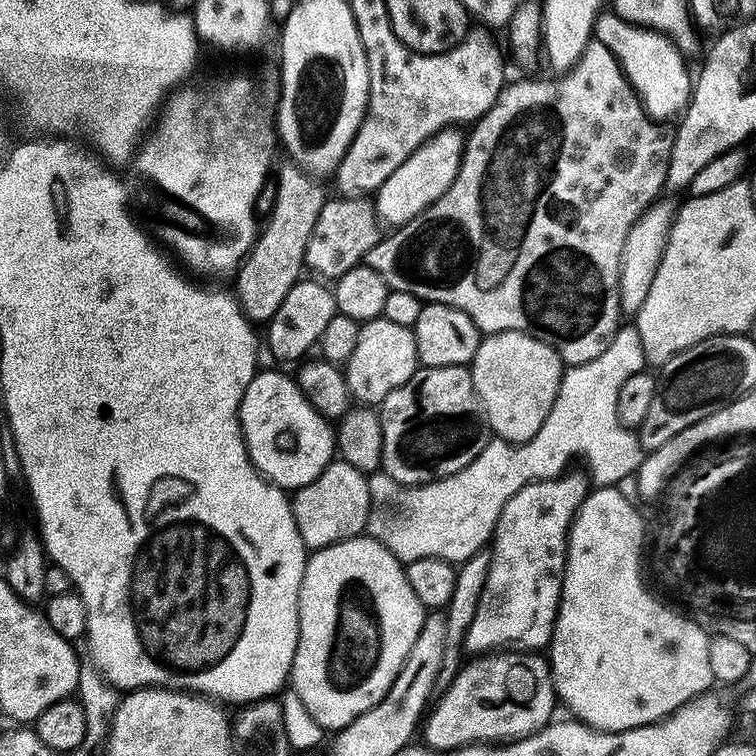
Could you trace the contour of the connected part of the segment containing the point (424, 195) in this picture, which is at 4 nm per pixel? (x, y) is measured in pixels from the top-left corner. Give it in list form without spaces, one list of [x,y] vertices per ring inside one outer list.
[[[437,132],[430,140],[424,141],[416,151],[409,154],[406,162],[386,178],[386,182],[374,196],[374,212],[391,226],[399,226],[425,212],[431,204],[454,182],[460,169],[466,140],[456,132]]]

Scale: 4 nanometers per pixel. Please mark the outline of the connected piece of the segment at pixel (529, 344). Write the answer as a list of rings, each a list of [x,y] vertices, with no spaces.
[[[494,332],[481,339],[470,367],[489,429],[499,439],[509,442],[523,442],[536,435],[560,389],[562,361],[559,354],[543,340],[525,332]]]

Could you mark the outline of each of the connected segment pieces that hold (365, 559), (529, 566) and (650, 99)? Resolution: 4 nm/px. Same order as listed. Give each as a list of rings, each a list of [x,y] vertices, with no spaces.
[[[361,534],[313,551],[307,557],[300,583],[300,637],[290,673],[291,691],[306,706],[310,718],[320,728],[339,730],[376,705],[404,665],[425,615],[425,605],[414,594],[405,565],[379,539]]]
[[[561,475],[559,478],[551,480],[542,480],[535,484],[527,484],[522,490],[514,493],[506,502],[506,506],[500,512],[500,518],[496,521],[496,530],[494,533],[494,545],[496,544],[496,553],[493,551],[490,556],[488,566],[488,576],[484,580],[484,586],[480,593],[480,601],[476,607],[474,618],[468,624],[468,631],[464,634],[462,641],[463,647],[468,647],[472,652],[480,652],[476,654],[488,654],[491,648],[504,648],[507,644],[517,644],[520,648],[544,648],[549,647],[552,639],[552,625],[556,622],[556,611],[560,608],[560,586],[564,579],[564,562],[566,559],[566,537],[569,527],[575,517],[576,509],[584,503],[585,496],[590,491],[590,484],[587,479],[583,480],[580,476]]]
[[[600,14],[596,18],[594,36],[616,55],[624,75],[640,97],[644,111],[649,116],[672,116],[676,111],[677,115],[687,108],[694,80],[691,75],[688,77],[688,68],[684,65],[685,53],[665,33],[647,26],[629,24],[615,14]]]

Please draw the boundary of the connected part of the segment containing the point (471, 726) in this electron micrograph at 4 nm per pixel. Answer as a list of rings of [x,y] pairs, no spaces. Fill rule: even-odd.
[[[480,658],[477,664],[468,664],[456,677],[452,680],[452,685],[444,692],[444,697],[431,705],[430,711],[427,713],[426,719],[422,724],[422,736],[424,732],[423,743],[429,749],[436,749],[447,754],[452,749],[464,748],[468,745],[475,745],[477,742],[508,742],[513,738],[521,738],[529,736],[539,731],[545,724],[553,719],[552,711],[558,708],[558,697],[556,695],[556,685],[552,683],[552,670],[547,659],[544,660],[520,660],[515,664],[512,660],[488,660],[492,658]]]

